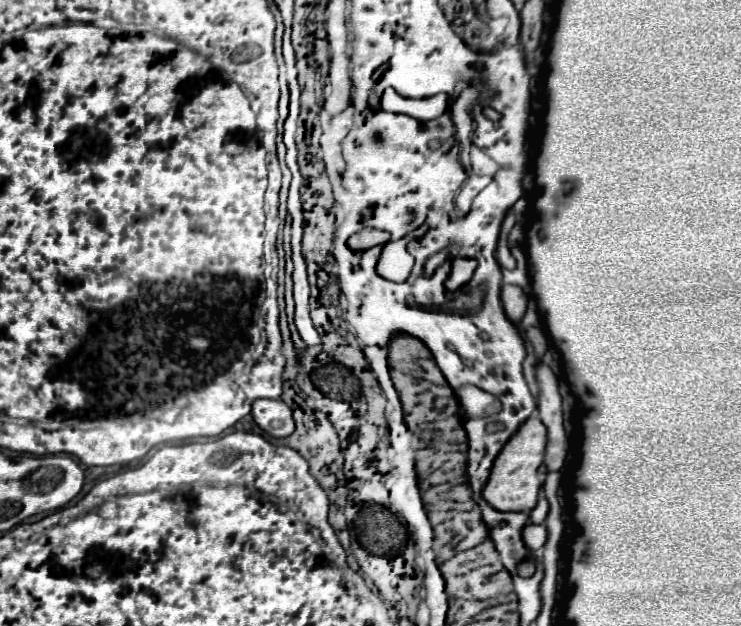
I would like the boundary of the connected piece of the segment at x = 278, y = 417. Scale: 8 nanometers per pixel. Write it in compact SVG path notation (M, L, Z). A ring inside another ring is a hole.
M256 399L252 417L272 437L288 437L294 431L292 409L282 399Z

